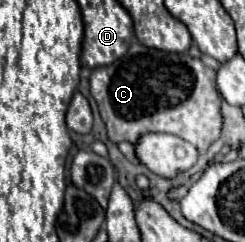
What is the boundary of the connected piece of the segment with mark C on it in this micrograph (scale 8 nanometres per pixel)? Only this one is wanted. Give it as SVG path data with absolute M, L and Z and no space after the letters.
M133 43L117 63L95 67L89 83L113 143L135 143L139 135L155 131L177 135L205 151L221 133L215 69L205 67L201 59L195 59L189 53L173 55Z

